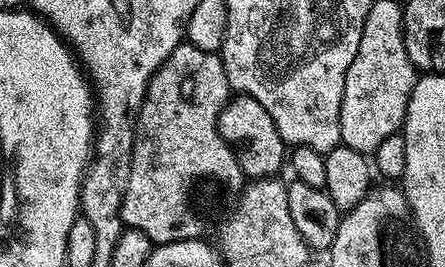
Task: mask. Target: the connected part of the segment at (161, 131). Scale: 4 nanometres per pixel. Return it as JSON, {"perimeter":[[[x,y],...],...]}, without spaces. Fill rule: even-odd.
{"perimeter":[[[183,41],[172,53],[167,57],[167,61],[163,61],[163,65],[159,65],[159,69],[151,77],[151,81],[147,85],[147,93],[145,100],[141,106],[141,112],[137,115],[137,134],[133,141],[133,160],[131,161],[131,177],[127,181],[127,189],[123,197],[123,205],[121,206],[121,222],[126,228],[134,227],[142,230],[153,244],[161,244],[167,242],[183,241],[184,239],[200,239],[205,235],[205,222],[216,213],[217,207],[221,207],[225,203],[225,199],[221,195],[226,195],[230,201],[236,200],[240,196],[246,182],[246,176],[241,174],[241,166],[227,141],[223,141],[223,137],[217,128],[217,118],[225,104],[231,98],[231,88],[227,81],[227,73],[223,69],[223,61],[220,54],[216,51],[204,51],[196,47],[194,43]]]}

